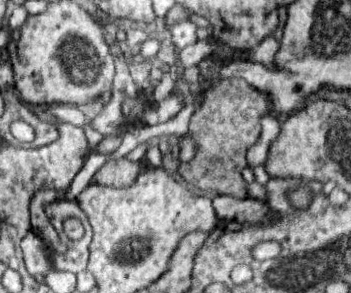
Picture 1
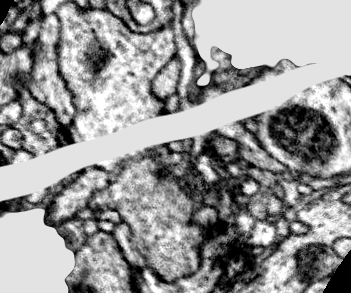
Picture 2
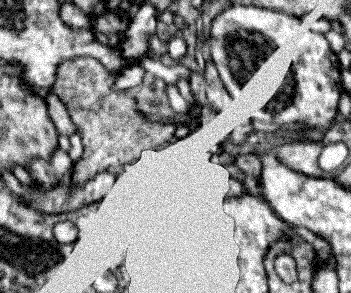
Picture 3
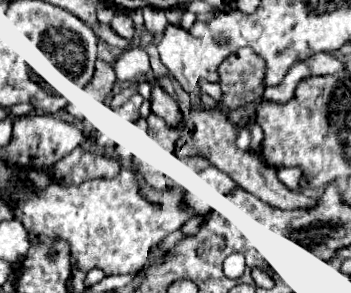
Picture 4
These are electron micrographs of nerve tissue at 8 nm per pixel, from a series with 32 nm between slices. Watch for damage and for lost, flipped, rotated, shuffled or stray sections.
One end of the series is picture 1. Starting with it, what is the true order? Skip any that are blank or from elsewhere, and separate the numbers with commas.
1, 2, 3, 4

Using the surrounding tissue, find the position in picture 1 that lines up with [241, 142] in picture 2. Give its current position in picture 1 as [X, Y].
[120, 99]

